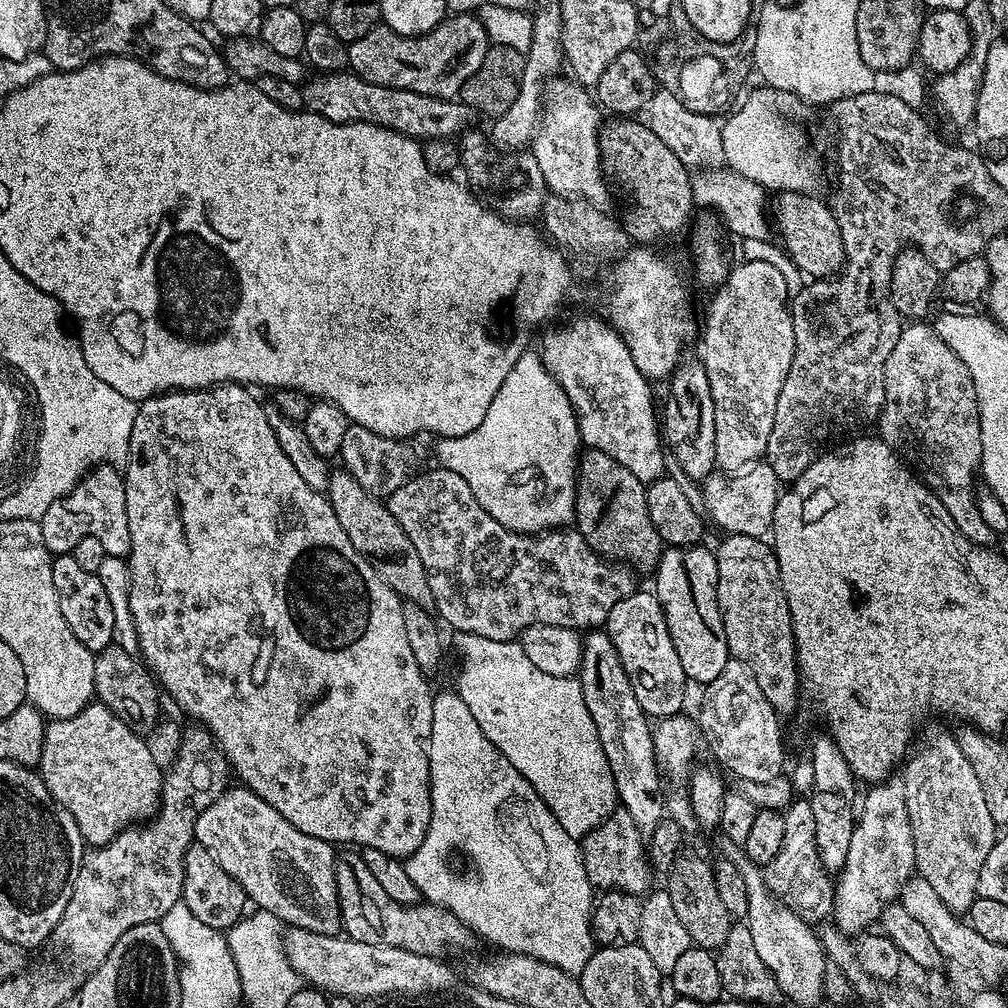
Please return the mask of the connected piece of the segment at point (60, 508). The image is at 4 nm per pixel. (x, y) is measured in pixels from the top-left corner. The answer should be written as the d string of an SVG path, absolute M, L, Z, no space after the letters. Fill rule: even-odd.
M99 465L87 472L62 498L58 498L38 521L42 542L53 554L68 554L82 538L93 536L106 546L109 556L127 557L130 522L126 518L126 486L119 467Z

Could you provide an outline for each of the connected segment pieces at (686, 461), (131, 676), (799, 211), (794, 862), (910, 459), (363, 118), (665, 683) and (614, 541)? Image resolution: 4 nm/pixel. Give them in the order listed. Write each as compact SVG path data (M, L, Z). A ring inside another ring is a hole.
M685 359L677 364L676 371L670 377L672 389L668 392L668 401L662 404L662 438L667 451L676 459L675 465L692 480L702 482L706 477L717 471L716 455L714 454L714 398L710 394L710 378L706 378L706 370L699 359Z
M114 643L107 644L101 652L95 653L95 657L92 675L95 699L137 730L155 728L160 716L162 692L151 671L135 655L127 653Z
M780 192L775 198L776 200L776 224L774 220L774 228L780 231L780 236L784 239L784 244L788 247L788 256L793 260L794 263L797 264L798 267L801 268L802 271L808 275L808 278L831 278L843 269L844 266L844 243L842 242L842 238L840 237L840 227L838 226L838 222L836 221L836 214L832 211L831 207L827 203L824 204L819 200L820 196L813 194L808 195L806 193L798 193L798 192Z
M793 799L787 808L783 809L785 836L782 847L774 862L763 865L766 886L798 918L809 922L824 922L832 916L832 904L836 901L836 890L833 877L822 866L818 858L818 846L814 838L814 810L811 799Z
M924 322L909 323L912 324L909 328L907 326L901 327L898 342L894 342L894 350L890 350L890 358L886 358L886 370L884 371L884 409L880 411L878 421L880 432L878 431L878 436L879 439L885 440L896 451L897 456L927 484L928 489L942 502L942 506L946 506L950 518L954 518L956 528L966 539L975 544L992 546L995 545L995 540L998 540L997 533L992 532L990 526L986 526L985 520L982 519L982 510L978 510L978 506L976 505L978 495L976 480L978 482L980 459L982 458L982 430L980 429L980 415L978 414L976 382L970 378L970 370L966 370L966 362L962 362L962 358L942 340L936 332L935 327L931 323L920 323Z
M348 70L313 76L313 80L310 81L311 79L309 79L302 88L304 108L307 111L318 113L322 118L326 118L335 124L373 124L374 126L382 126L395 132L401 132L403 136L411 136L417 141L423 142L455 137L464 128L462 126L467 122L468 115L470 115L469 109L455 99L441 100L438 96L423 96L410 90L382 86L381 84L364 80Z
M651 591L630 593L622 598L622 602L618 602L618 606L614 606L614 610L610 610L606 631L618 650L618 658L622 658L630 686L634 686L638 706L642 706L650 718L677 715L683 709L680 707L684 704L686 677L682 662L678 662L678 650L674 650L660 599Z
M597 448L581 451L578 457L574 528L599 556L613 562L623 562L637 573L655 573L660 554L666 547L658 530L654 530L654 522L650 522L648 493L644 483L634 478L622 462Z

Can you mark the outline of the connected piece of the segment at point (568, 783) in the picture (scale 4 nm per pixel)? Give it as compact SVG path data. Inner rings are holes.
M456 632L453 637L454 646L459 650L462 658L460 674L454 688L460 693L462 702L466 702L466 706L470 706L470 714L474 714L474 722L478 722L478 726L482 726L482 734L486 734L486 738L490 738L492 745L506 757L510 766L514 766L514 770L518 770L518 774L522 774L522 778L526 778L526 782L530 782L530 786L534 786L534 790L542 798L542 802L546 802L546 806L552 811L554 818L558 818L558 826L562 826L562 830L566 830L566 834L577 838L587 836L590 830L594 830L609 814L616 811L618 797L614 786L614 774L610 774L610 762L606 762L602 742L598 742L598 730L594 726L594 718L590 718L590 710L586 710L586 698L582 698L582 686L579 679L576 676L556 676L543 673L530 658L526 657L526 652L522 650L517 641L483 638L481 635L469 632Z

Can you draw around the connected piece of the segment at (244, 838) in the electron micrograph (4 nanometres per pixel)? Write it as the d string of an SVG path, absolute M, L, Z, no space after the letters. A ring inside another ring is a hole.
M243 786L229 787L210 806L206 806L197 818L195 843L206 850L214 858L230 878L234 878L242 886L249 901L257 909L274 914L285 925L293 928L305 928L327 936L337 935L341 931L340 899L336 889L336 857L337 849L318 838L310 838L310 834L302 834L274 806L270 806L258 794L254 794Z

